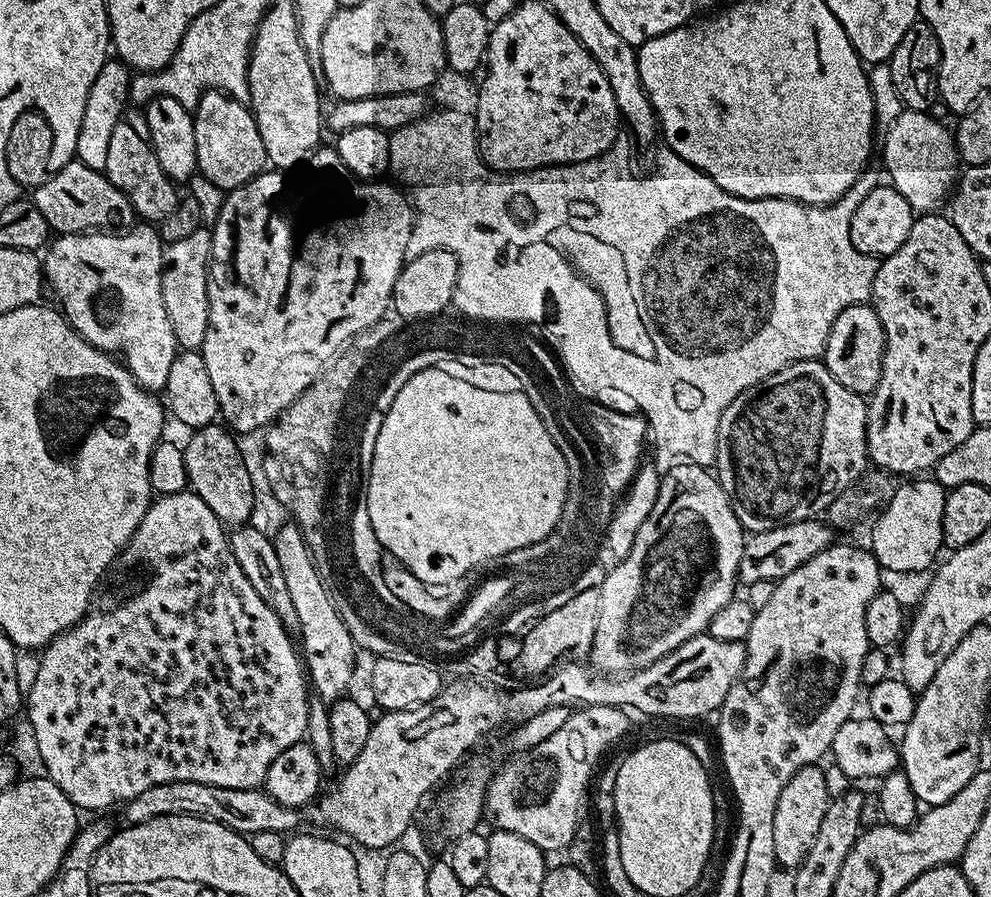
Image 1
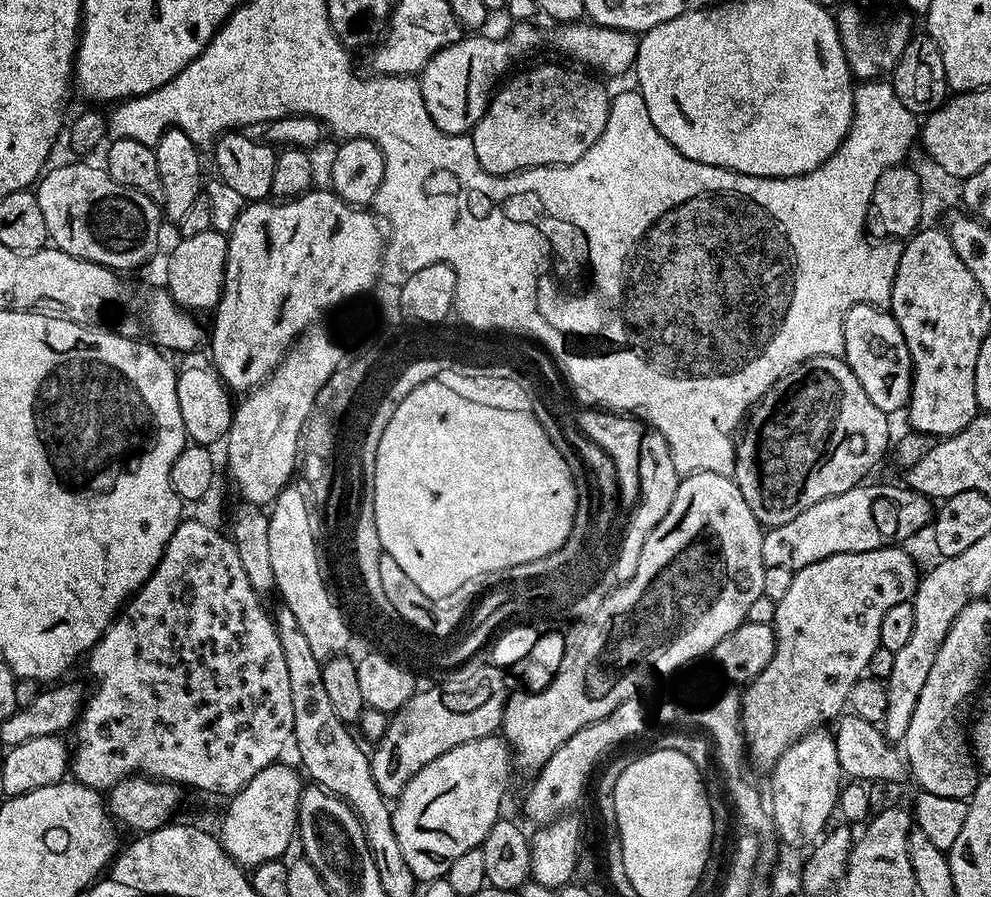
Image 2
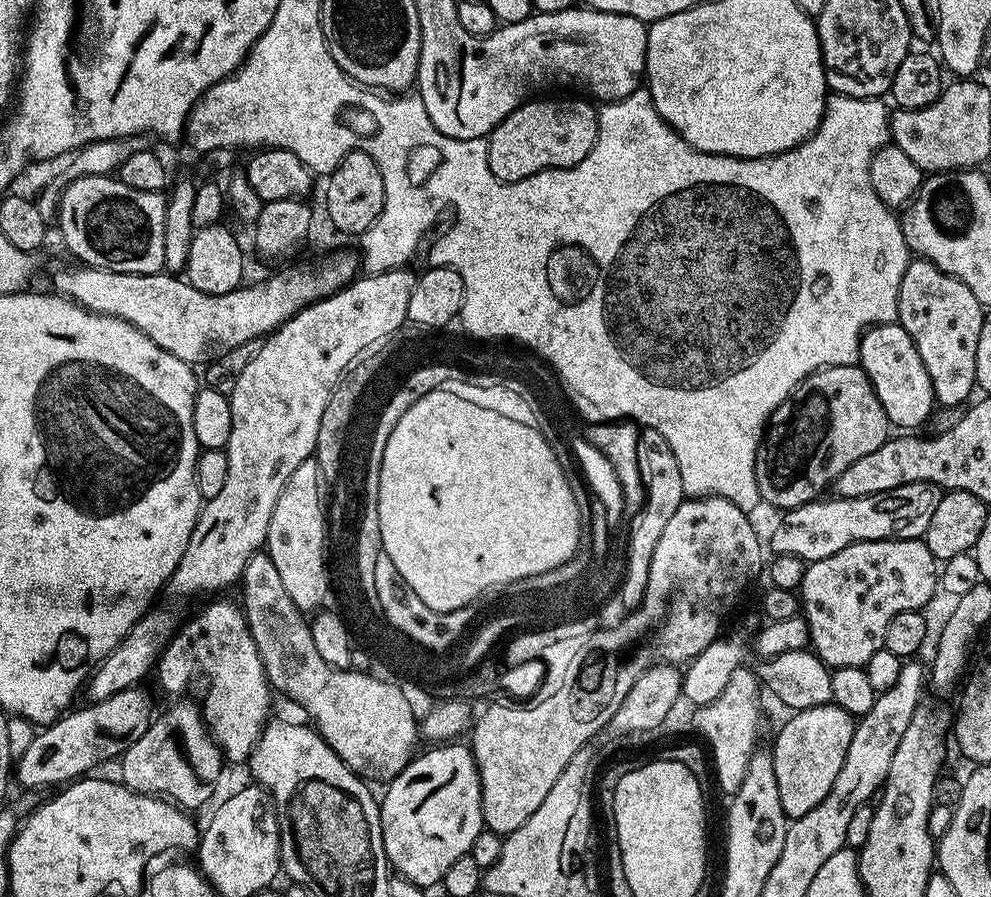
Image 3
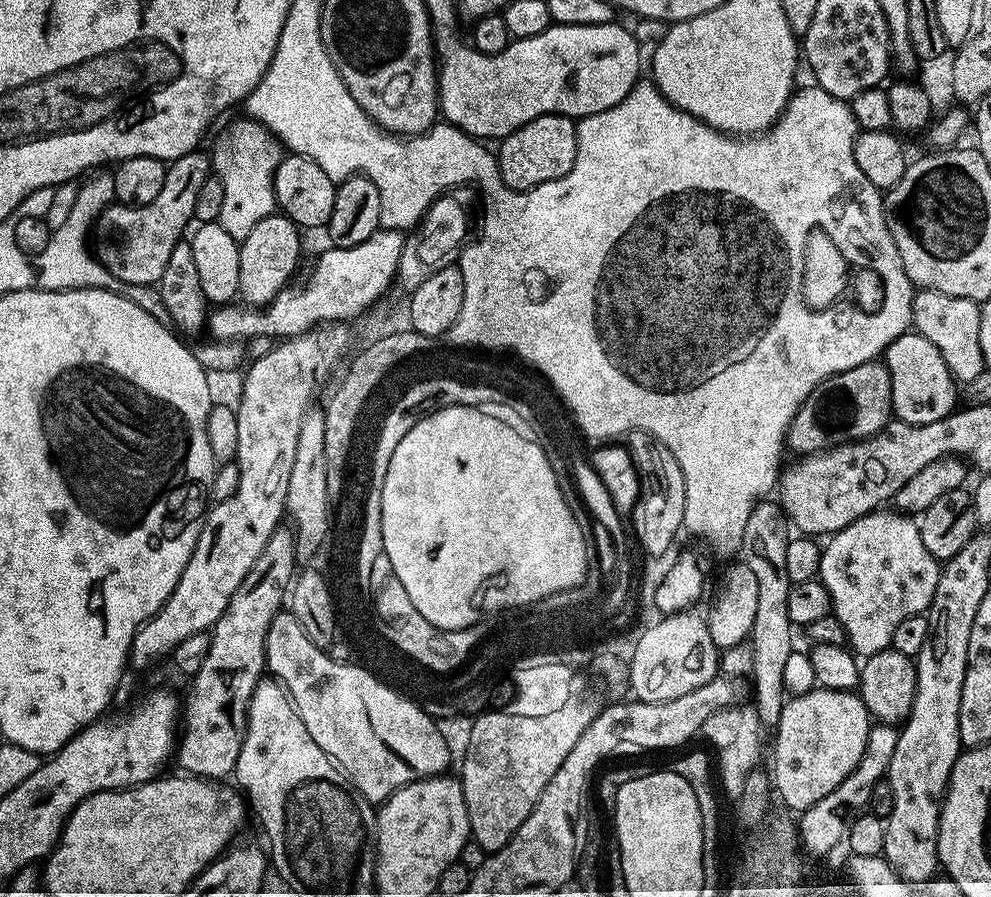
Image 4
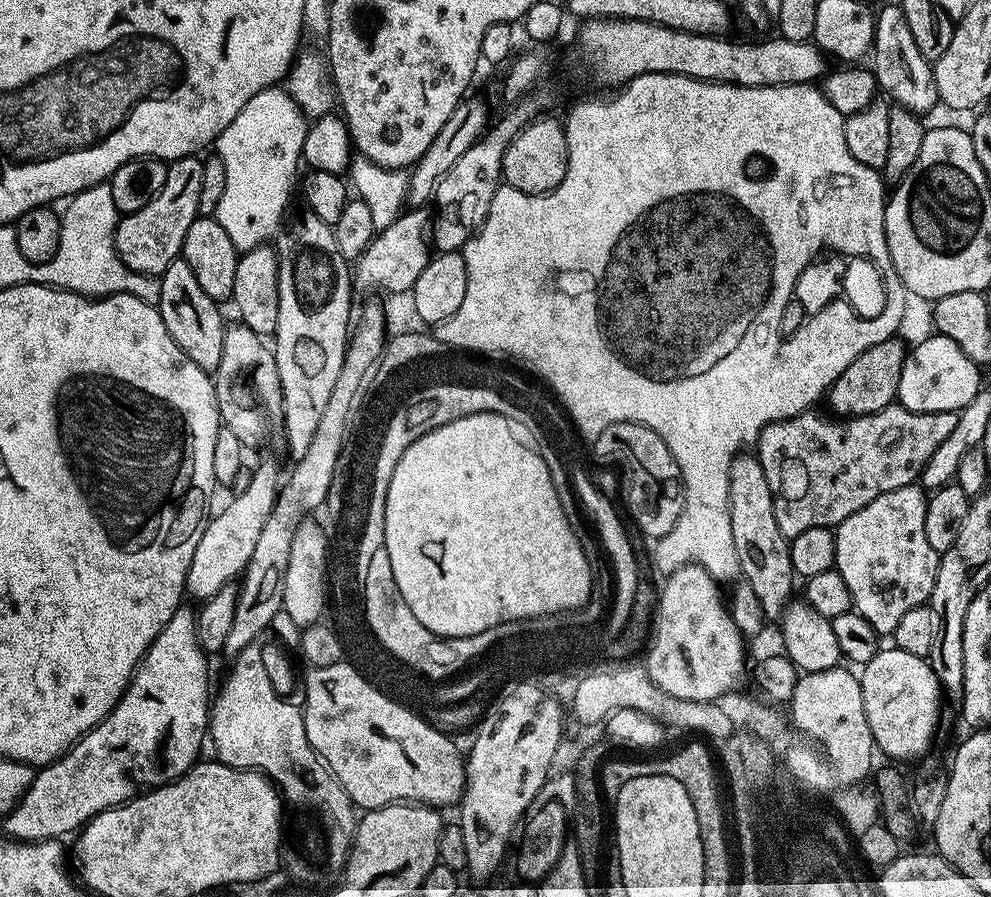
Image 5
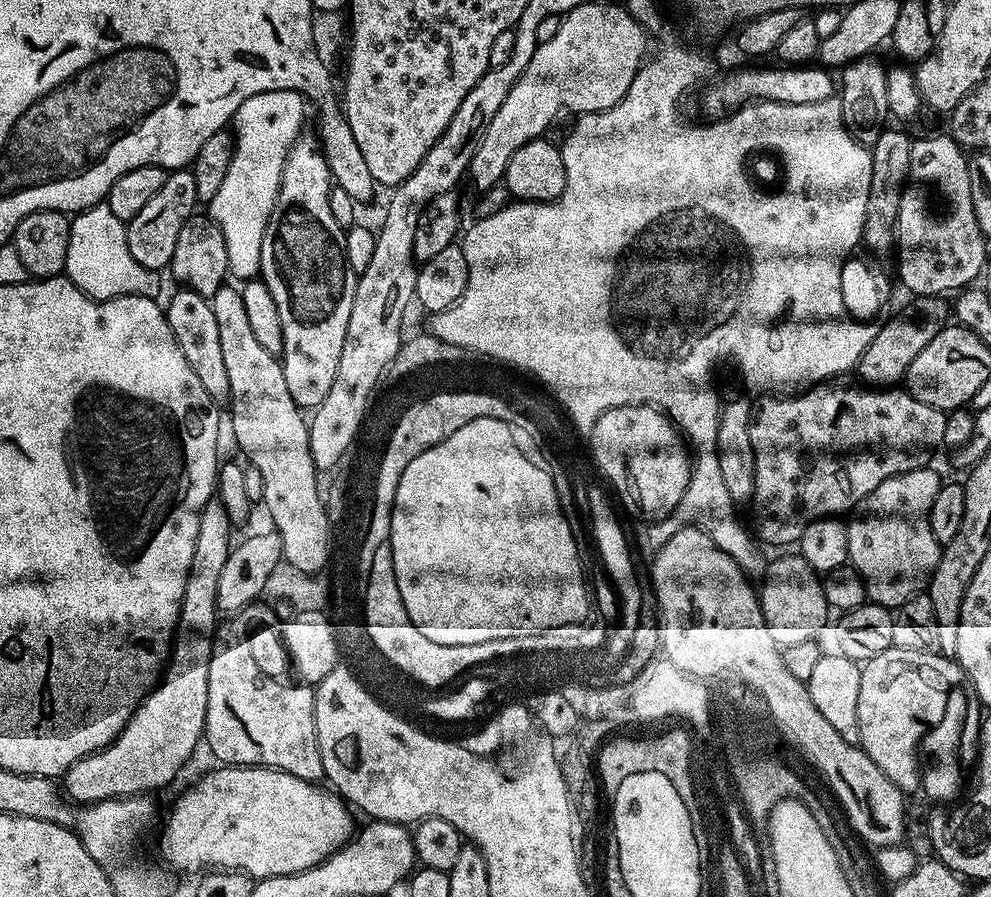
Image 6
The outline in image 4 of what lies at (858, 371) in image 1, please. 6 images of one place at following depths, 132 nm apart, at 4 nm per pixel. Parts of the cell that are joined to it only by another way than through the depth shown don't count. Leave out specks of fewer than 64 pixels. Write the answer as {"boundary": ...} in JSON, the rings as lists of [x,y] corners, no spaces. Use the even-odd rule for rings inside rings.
{"boundary":[[[915,330],[903,332],[884,352],[882,363],[888,367],[890,374],[890,386],[892,387],[892,411],[895,419],[905,420],[907,424],[929,424],[938,422],[949,416],[958,404],[958,384],[953,380],[952,372],[946,366],[942,354],[938,354],[938,348],[934,342],[930,342]]]}

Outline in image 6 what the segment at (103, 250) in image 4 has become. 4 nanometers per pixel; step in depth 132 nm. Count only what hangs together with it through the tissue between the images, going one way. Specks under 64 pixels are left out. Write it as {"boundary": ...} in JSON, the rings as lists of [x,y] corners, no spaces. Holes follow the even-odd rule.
{"boundary":[[[172,170],[168,172],[166,182],[150,202],[134,217],[127,221],[128,245],[132,247],[134,258],[142,266],[153,270],[167,269],[174,258],[174,245],[178,243],[178,234],[182,226],[192,219],[197,211],[196,187],[191,170]]]}

